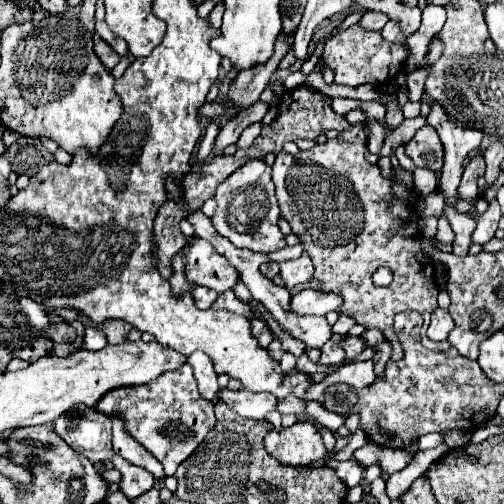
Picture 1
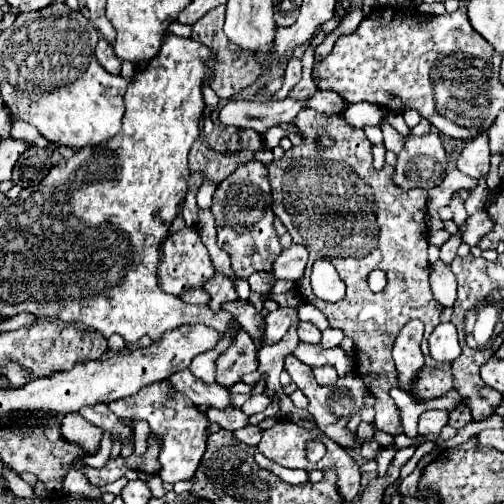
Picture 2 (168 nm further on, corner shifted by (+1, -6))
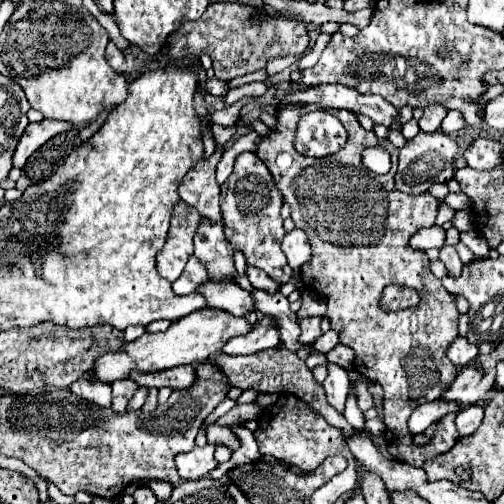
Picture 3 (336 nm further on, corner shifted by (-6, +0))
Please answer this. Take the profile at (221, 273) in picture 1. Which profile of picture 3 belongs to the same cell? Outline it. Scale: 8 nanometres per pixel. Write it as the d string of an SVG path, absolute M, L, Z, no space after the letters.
M183 202L175 204L167 242L157 256L157 270L165 280L175 282L181 276L187 260L193 256L193 236L199 226L201 216L195 212L195 208Z

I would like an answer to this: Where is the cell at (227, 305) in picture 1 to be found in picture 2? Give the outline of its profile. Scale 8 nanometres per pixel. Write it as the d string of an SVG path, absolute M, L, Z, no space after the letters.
M216 272L216 274L212 276L212 282L208 282L208 286L204 286L204 288L206 288L206 292L210 294L210 304L208 304L208 306L210 306L214 312L220 310L222 304L238 300L238 294L236 294L236 290L234 290L234 284L232 284L232 280L230 280L226 274Z

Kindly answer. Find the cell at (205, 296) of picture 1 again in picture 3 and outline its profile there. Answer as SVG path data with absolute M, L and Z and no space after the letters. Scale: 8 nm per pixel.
M191 256L191 260L187 262L187 268L179 276L179 280L173 282L173 292L175 294L193 294L205 282L207 282L207 272L203 272L203 266L199 264L199 260L195 260L195 256Z

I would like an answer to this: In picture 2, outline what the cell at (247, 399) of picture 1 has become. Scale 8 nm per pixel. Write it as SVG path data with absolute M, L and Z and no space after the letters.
M180 370L172 374L172 378L166 378L166 380L172 382L172 386L176 386L176 390L180 390L180 394L190 398L194 404L208 404L214 408L228 406L228 400L230 400L228 390L224 390L220 384L202 382L190 370Z

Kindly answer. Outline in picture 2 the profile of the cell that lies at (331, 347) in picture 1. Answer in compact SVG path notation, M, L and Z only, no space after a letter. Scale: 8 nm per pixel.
M322 366L322 368L314 368L314 376L316 376L316 382L320 386L332 386L336 380L338 380L338 374L332 366Z

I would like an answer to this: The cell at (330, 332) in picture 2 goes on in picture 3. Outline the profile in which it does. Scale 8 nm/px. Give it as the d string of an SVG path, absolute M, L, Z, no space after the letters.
M327 330L313 346L315 346L315 350L317 352L323 352L323 354L327 354L329 350L333 350L335 346L339 344L339 336L333 332L333 330Z

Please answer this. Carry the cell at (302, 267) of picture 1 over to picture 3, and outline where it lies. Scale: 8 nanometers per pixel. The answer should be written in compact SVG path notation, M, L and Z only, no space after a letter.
M299 228L285 234L283 238L283 254L287 256L289 266L297 272L307 260L311 260L311 246L307 240L307 234Z

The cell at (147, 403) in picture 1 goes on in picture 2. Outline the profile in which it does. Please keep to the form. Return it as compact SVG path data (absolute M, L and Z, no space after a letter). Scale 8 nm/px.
M156 382L148 390L144 390L140 396L130 400L112 402L110 410L130 422L146 420L150 424L150 432L154 432L162 440L162 452L160 452L160 478L164 484L174 484L180 480L190 480L192 474L200 466L200 458L206 450L206 426L210 424L206 414L198 412L196 406L184 398L180 392L172 390L168 382Z

